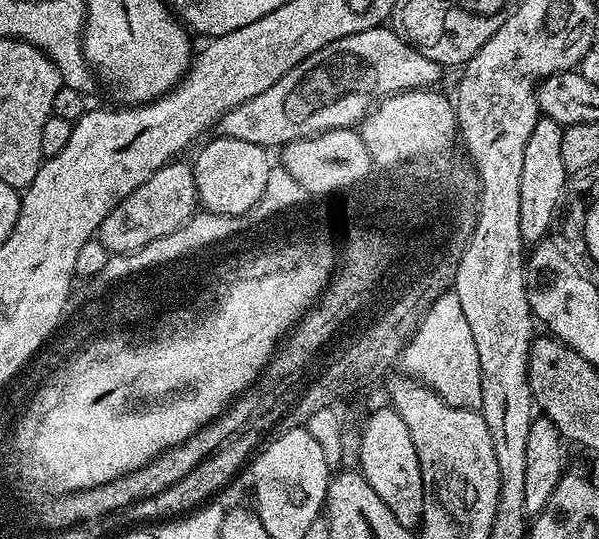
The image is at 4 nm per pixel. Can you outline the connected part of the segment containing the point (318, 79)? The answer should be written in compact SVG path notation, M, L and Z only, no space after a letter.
M386 25L374 26L365 32L357 32L353 36L345 36L341 40L333 40L325 44L313 56L301 60L273 88L265 88L261 96L253 96L253 100L245 100L245 104L237 104L217 123L217 130L222 137L235 140L249 140L249 144L257 144L264 148L282 148L289 142L302 138L312 138L314 134L324 134L327 130L346 130L355 128L371 113L373 107L388 98L390 94L399 94L402 90L421 90L436 85L441 68L429 56L421 56L407 41Z

